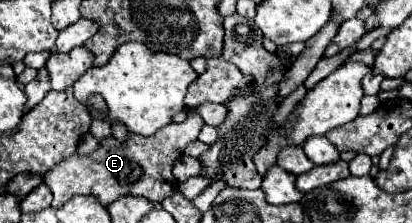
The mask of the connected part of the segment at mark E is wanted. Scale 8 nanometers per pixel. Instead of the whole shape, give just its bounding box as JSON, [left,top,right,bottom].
[44,109,202,207]

